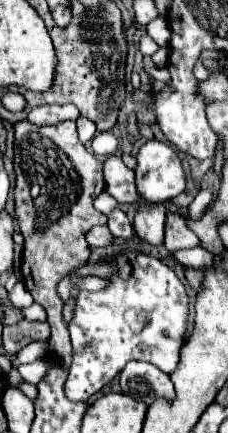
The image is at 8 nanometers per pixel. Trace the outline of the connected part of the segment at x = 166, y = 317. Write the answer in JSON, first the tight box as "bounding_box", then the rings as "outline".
{"bounding_box":[64,251,188,401],"outline":[[[140,251],[116,255],[116,265],[118,271],[108,279],[108,289],[98,293],[82,291],[78,295],[74,319],[68,325],[74,359],[64,389],[70,401],[90,399],[128,361],[152,363],[168,375],[178,367],[178,355],[188,327],[188,295],[182,281],[164,261]]]}

